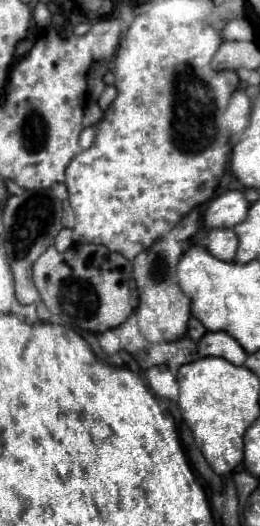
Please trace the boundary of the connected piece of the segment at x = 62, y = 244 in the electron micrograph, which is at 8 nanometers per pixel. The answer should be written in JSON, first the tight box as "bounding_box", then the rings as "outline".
{"bounding_box":[53,228,73,252],"outline":[[[63,228],[63,230],[57,234],[57,238],[55,238],[55,244],[53,244],[53,246],[55,246],[59,252],[65,252],[71,244],[73,244],[71,230],[69,230],[69,228]]]}

